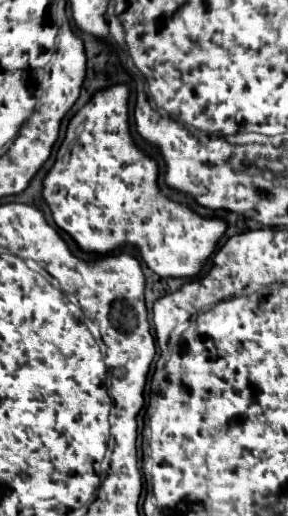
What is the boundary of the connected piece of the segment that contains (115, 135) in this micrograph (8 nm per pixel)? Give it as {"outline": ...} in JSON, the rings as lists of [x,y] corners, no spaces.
{"outline":[[[125,85],[107,87],[91,97],[67,125],[67,137],[57,151],[57,161],[43,181],[43,197],[51,207],[53,221],[67,231],[83,251],[107,253],[127,243],[139,247],[143,261],[159,277],[193,277],[215,251],[217,239],[225,233],[225,221],[203,219],[187,205],[169,201],[157,187],[157,163],[135,147],[127,123],[129,89]]]}

